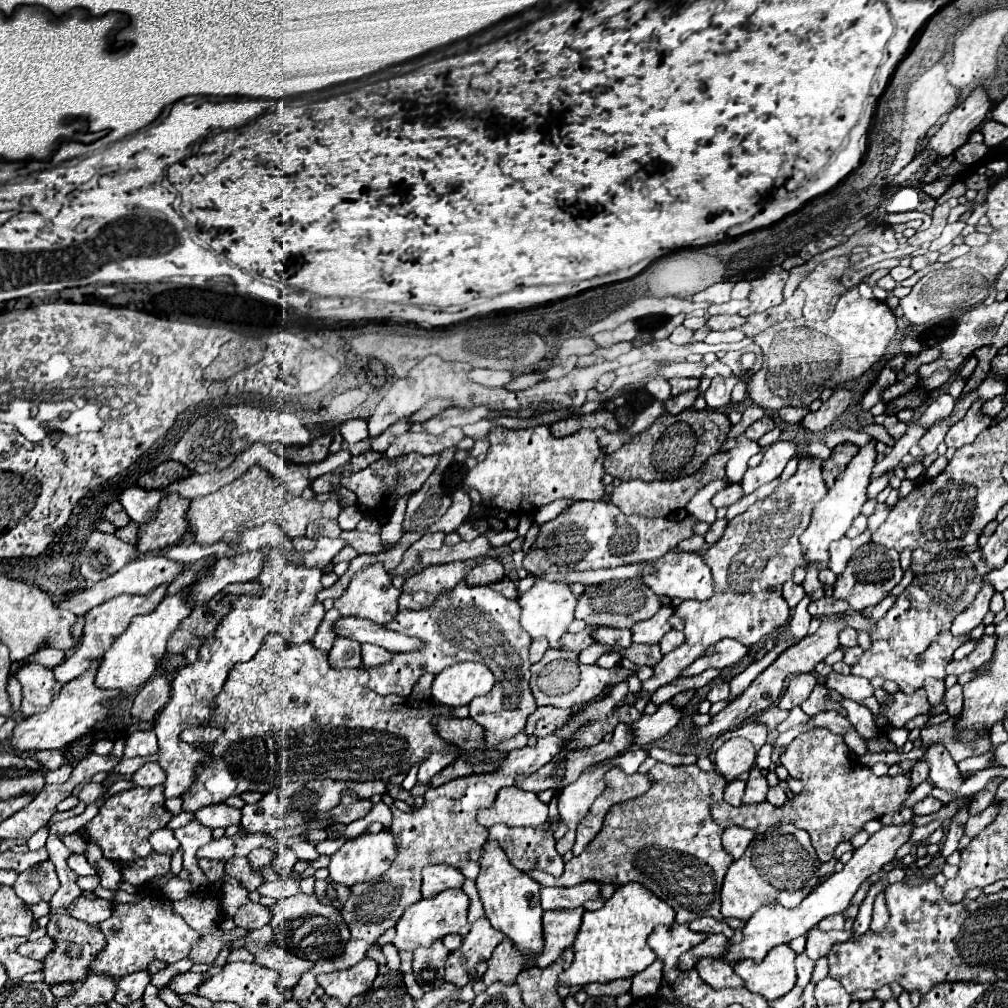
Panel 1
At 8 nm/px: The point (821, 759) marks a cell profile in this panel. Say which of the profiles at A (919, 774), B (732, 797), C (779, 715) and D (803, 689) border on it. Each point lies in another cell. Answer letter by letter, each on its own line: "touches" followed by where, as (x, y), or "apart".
A: touches (909, 781)
B: touches (732, 804)
C: apart
D: apart

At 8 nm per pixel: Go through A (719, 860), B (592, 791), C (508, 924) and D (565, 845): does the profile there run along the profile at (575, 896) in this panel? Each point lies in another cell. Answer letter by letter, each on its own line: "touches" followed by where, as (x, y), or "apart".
A: touches (573, 885)
B: apart
C: touches (540, 899)
D: apart

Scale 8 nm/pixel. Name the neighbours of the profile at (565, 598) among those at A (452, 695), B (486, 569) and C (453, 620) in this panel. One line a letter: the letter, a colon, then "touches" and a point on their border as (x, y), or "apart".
A: apart
B: apart
C: touches (520, 622)

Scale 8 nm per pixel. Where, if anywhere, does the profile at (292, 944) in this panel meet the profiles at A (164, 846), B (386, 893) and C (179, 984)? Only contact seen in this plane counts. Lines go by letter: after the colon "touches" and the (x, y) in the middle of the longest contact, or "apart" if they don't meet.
A: apart
B: touches (346, 942)
C: apart

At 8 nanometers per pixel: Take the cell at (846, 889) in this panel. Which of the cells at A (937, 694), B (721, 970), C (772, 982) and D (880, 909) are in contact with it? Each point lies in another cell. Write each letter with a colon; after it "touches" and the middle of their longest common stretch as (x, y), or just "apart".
A: apart
B: touches (726, 960)
C: touches (764, 958)
D: apart

